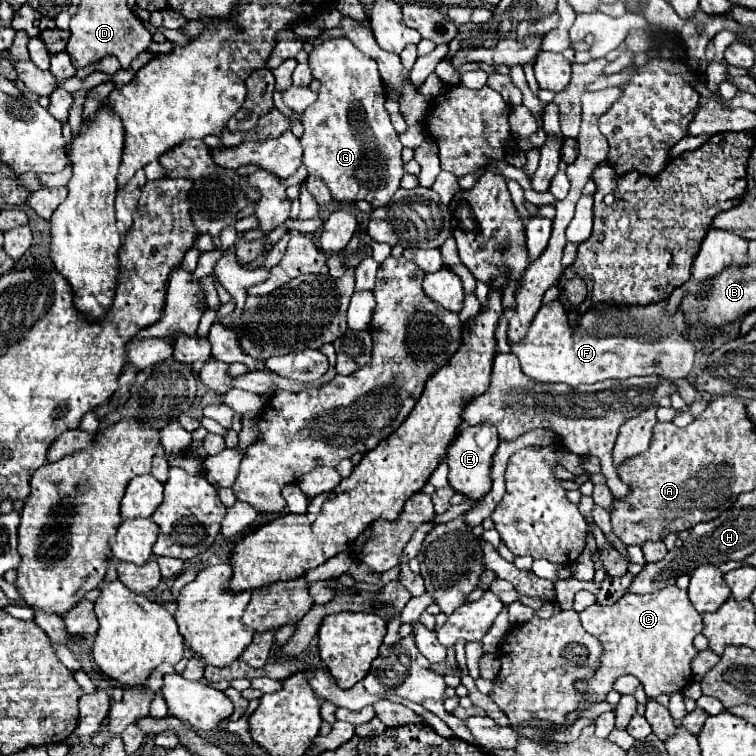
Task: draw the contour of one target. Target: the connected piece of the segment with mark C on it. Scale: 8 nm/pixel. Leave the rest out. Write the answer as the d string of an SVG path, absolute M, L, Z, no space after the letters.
M667 586L651 594L625 594L611 606L593 604L585 608L579 618L583 628L601 642L603 654L597 672L589 680L577 684L577 690L589 698L581 708L569 712L565 720L567 728L573 726L583 710L597 702L605 702L619 676L637 676L649 698L681 692L691 682L691 660L697 654L693 638L703 630L703 622L701 614L693 610L693 604L681 588Z

